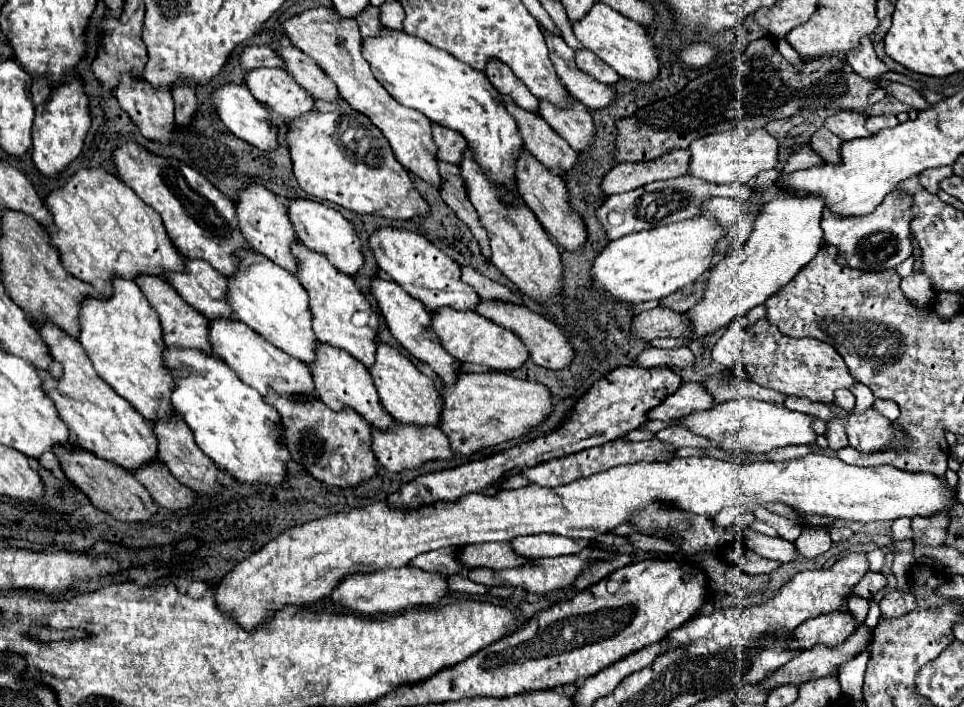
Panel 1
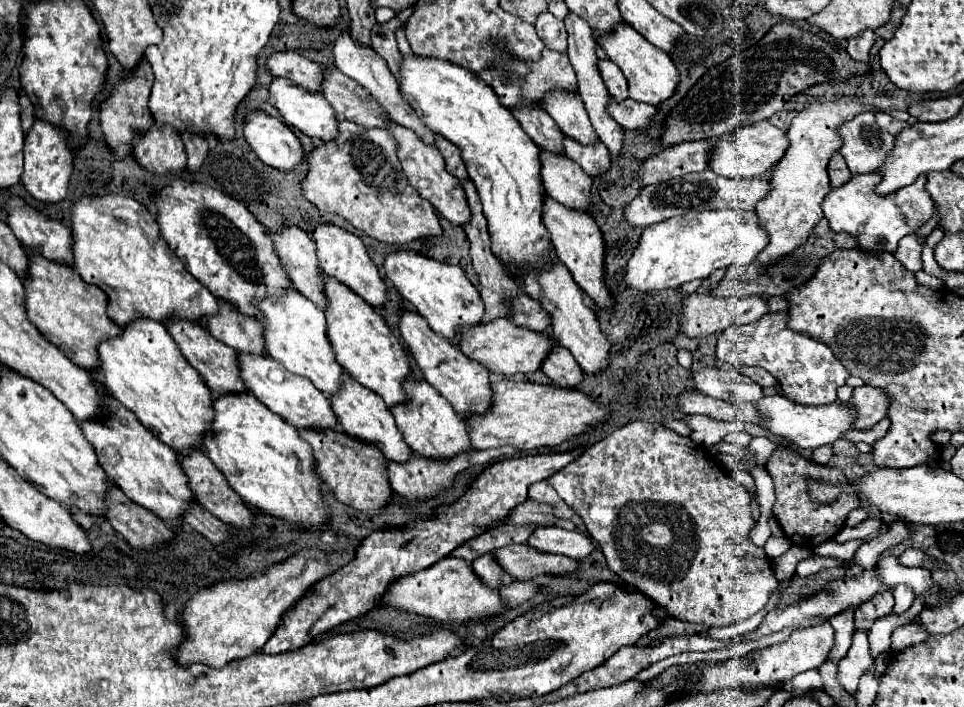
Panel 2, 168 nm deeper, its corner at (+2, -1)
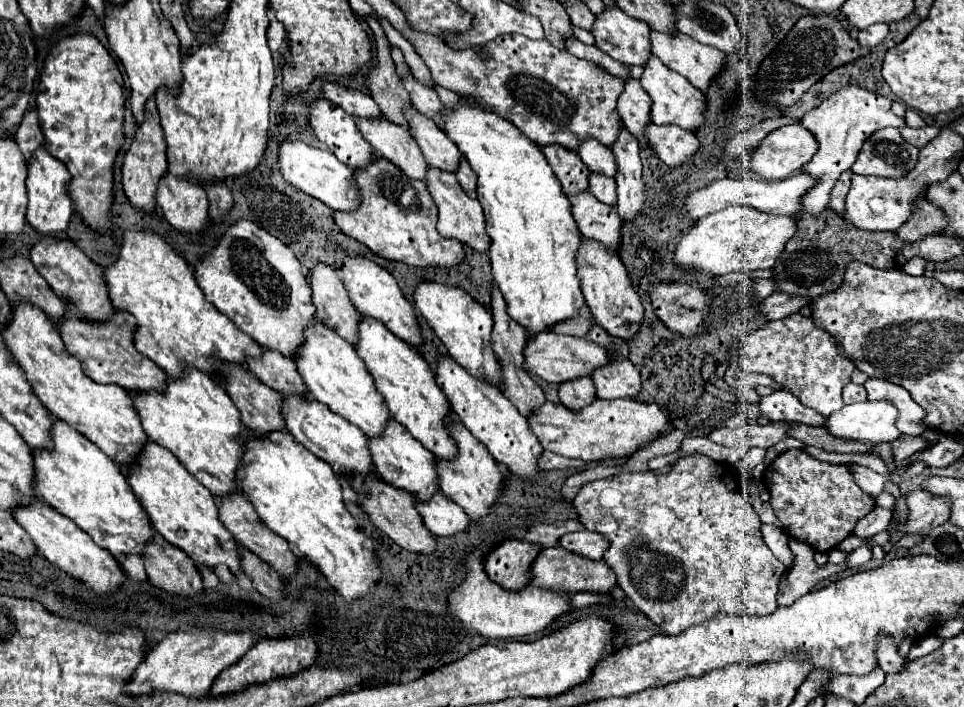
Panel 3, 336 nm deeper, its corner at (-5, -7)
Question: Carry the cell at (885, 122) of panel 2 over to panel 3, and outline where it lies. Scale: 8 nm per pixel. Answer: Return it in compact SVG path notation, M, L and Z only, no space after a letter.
M904 127L904 129L900 129L900 133L902 133L902 137L908 141L908 143L912 143L914 147L924 147L924 145L928 145L936 135L938 135L938 131L940 129L936 129L936 127L922 127L922 129L912 129L912 127Z

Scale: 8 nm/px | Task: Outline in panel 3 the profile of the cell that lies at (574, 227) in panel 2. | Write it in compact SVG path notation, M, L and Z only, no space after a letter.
M582 237L582 247L578 251L578 279L582 283L586 305L590 307L590 313L596 319L596 323L616 339L634 339L644 319L644 307L638 293L632 287L632 281L628 279L620 257L610 255L598 241Z

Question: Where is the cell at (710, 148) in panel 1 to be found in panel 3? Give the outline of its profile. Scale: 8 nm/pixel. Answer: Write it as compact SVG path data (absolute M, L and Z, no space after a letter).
M802 123L772 131L754 149L752 171L764 179L784 179L798 173L818 151L818 141Z

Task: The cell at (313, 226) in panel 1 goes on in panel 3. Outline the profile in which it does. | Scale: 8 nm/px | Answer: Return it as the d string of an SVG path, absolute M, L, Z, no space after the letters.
M354 255L354 257L346 257L340 273L342 273L344 287L348 289L348 295L362 317L372 317L372 319L382 321L386 325L386 329L390 329L390 333L394 333L396 337L400 337L402 341L406 341L412 347L424 345L424 337L420 333L420 325L418 325L416 313L414 313L414 307L404 299L396 279L386 269L382 269L380 265L364 259L364 257Z

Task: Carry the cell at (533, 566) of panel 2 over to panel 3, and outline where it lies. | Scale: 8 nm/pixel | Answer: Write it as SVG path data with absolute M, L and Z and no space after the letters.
M550 547L542 549L536 561L532 563L532 583L540 585L542 589L552 589L552 591L564 591L564 593L580 593L580 591L590 591L590 593L610 593L618 581L616 573L606 565L604 559L588 559L578 553L570 553L562 547Z

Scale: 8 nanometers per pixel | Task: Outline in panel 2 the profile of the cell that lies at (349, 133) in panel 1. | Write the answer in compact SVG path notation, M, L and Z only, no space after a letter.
M347 119L339 121L339 133L331 141L323 141L321 145L313 147L307 155L307 173L301 181L301 191L307 201L311 201L319 211L335 213L347 219L355 229L363 231L365 235L385 241L385 243L409 243L417 237L429 237L429 235L441 235L443 229L439 225L439 217L435 215L435 209L431 203L421 199L413 187L405 181L405 175L401 171L401 163L395 155L395 143L393 137L385 129L365 129L357 123L351 123Z

